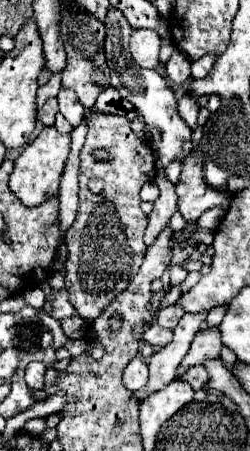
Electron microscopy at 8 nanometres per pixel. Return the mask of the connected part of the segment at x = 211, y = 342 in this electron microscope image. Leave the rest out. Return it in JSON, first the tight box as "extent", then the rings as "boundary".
{"extent":[175,328,223,378],"boundary":[[[211,328],[201,330],[201,332],[195,336],[195,340],[193,340],[191,350],[187,352],[187,356],[183,358],[183,362],[179,364],[175,378],[183,378],[183,374],[185,374],[189,368],[197,366],[197,364],[205,364],[207,360],[219,358],[221,346],[223,346],[223,344],[219,342],[219,330],[211,330]]]}

